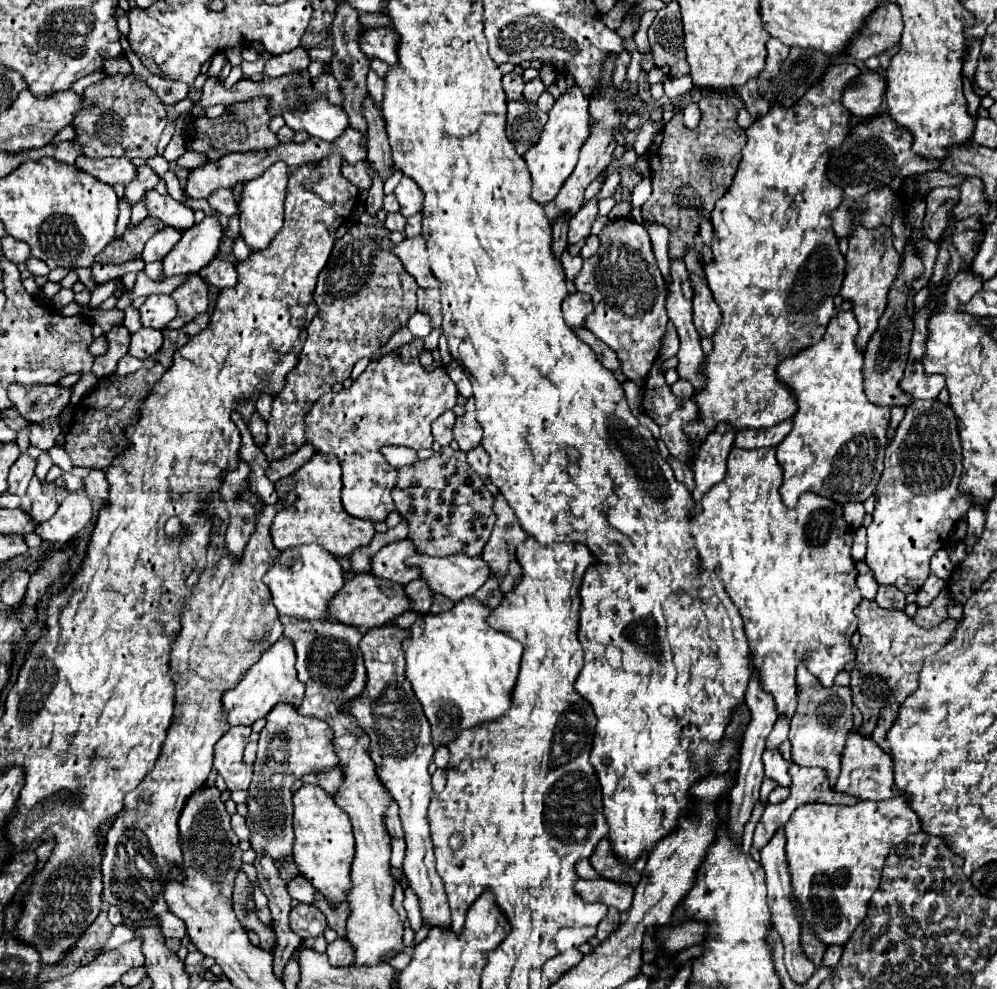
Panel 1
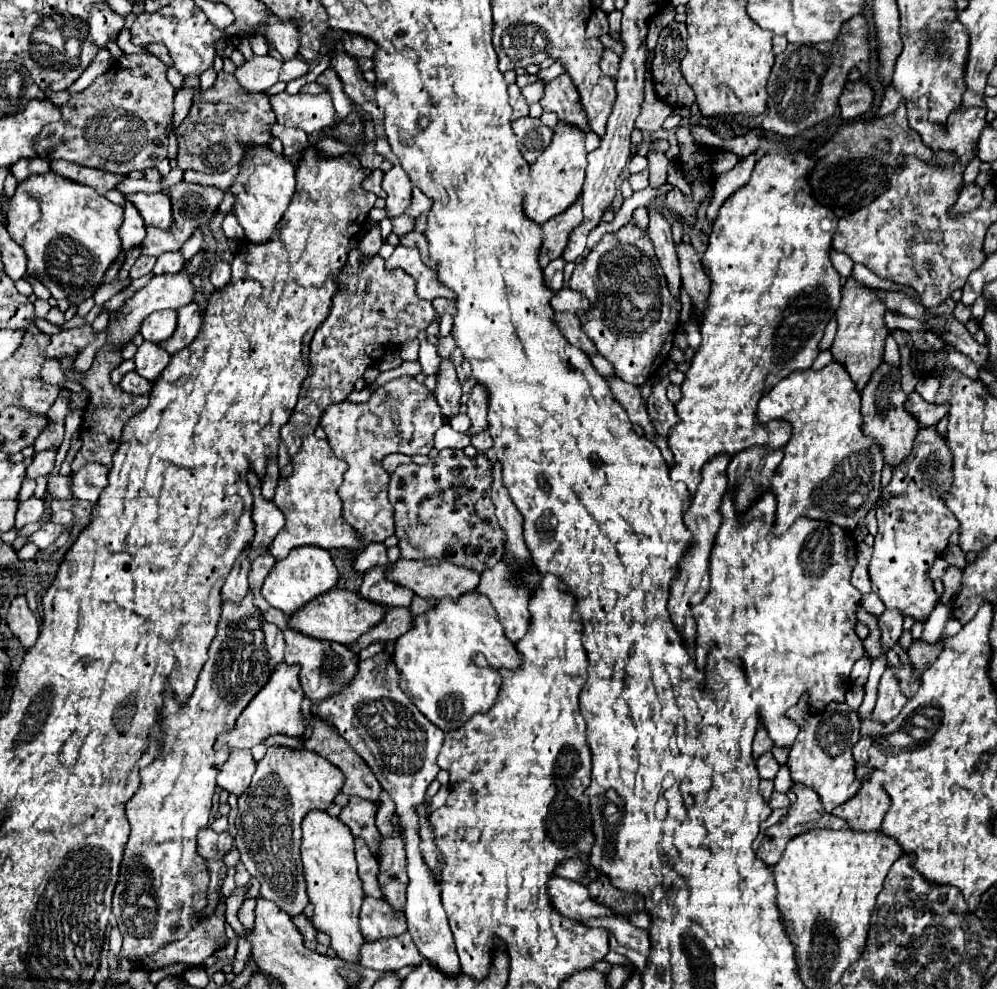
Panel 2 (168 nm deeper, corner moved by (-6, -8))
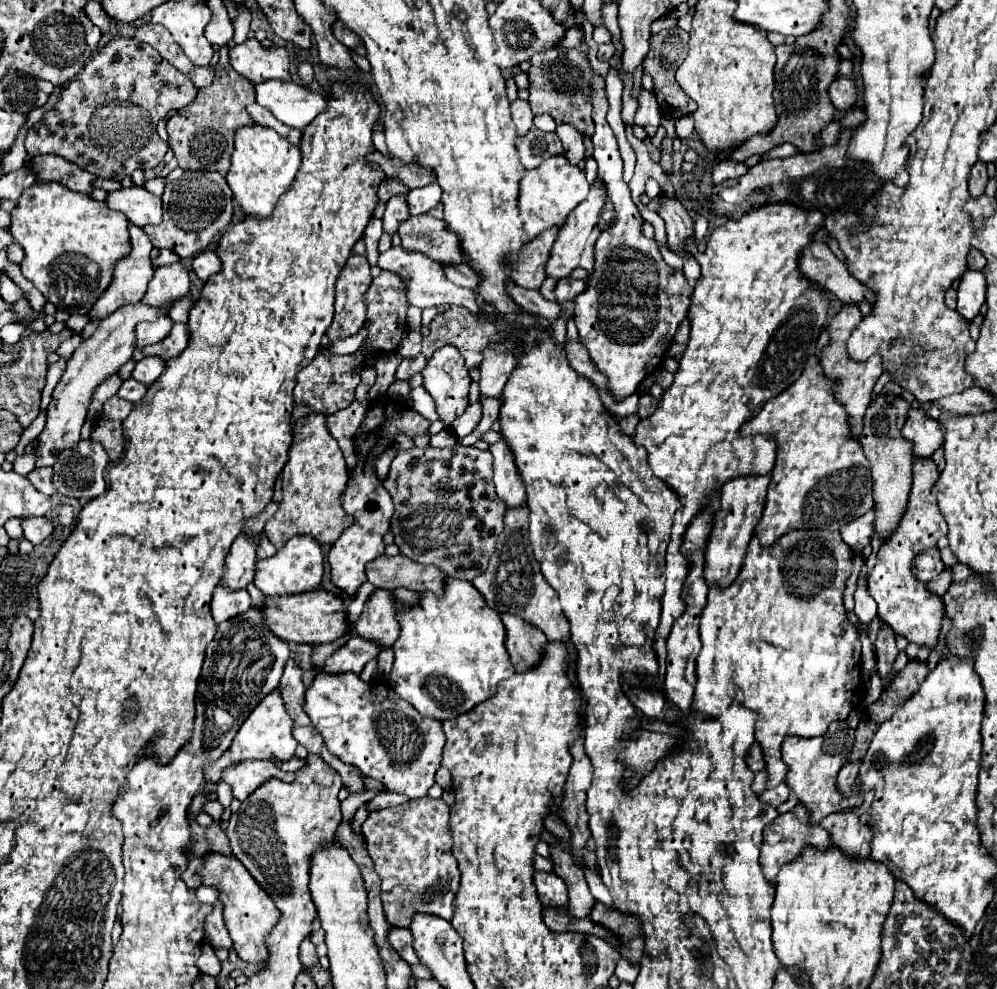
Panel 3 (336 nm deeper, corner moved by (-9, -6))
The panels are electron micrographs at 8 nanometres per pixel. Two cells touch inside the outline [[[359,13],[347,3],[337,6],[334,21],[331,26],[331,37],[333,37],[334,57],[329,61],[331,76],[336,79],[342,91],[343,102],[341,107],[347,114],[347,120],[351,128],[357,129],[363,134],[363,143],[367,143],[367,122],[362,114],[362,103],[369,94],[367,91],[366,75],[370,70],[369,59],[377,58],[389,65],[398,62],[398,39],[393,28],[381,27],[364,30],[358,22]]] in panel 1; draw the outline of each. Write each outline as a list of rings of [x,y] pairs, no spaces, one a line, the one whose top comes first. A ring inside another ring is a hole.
[[[342,3],[337,6],[334,21],[331,26],[331,37],[333,37],[333,52],[334,57],[329,61],[328,65],[331,67],[331,76],[336,79],[339,88],[342,91],[343,102],[341,107],[347,114],[347,120],[351,128],[357,129],[363,134],[363,143],[367,143],[367,122],[362,114],[362,103],[369,94],[367,91],[366,75],[369,66],[369,58],[362,53],[359,48],[358,38],[360,37],[363,28],[358,22],[359,13],[347,3]]]
[[[393,28],[363,29],[358,44],[360,51],[369,59],[377,58],[386,64],[395,65],[398,62],[398,39]]]

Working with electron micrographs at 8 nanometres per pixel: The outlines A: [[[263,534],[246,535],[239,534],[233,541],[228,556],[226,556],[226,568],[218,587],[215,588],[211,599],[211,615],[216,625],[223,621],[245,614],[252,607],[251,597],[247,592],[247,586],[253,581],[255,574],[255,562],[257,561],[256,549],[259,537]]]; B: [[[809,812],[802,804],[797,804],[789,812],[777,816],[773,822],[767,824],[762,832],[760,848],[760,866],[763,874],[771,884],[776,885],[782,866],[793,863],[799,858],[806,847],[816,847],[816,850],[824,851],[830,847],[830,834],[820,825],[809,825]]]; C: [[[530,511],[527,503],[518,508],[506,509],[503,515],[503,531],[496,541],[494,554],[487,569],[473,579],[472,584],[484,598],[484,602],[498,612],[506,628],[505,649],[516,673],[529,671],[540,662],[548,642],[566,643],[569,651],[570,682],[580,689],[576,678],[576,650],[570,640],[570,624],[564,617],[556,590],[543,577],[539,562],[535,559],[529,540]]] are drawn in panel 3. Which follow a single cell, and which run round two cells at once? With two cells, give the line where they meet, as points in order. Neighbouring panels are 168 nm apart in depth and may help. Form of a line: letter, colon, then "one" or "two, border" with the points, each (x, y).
A: two, border (219, 585), (234, 590), (245, 589)
B: one
C: two, border (499, 614), (505, 612), (522, 617), (536, 625), (548, 641)

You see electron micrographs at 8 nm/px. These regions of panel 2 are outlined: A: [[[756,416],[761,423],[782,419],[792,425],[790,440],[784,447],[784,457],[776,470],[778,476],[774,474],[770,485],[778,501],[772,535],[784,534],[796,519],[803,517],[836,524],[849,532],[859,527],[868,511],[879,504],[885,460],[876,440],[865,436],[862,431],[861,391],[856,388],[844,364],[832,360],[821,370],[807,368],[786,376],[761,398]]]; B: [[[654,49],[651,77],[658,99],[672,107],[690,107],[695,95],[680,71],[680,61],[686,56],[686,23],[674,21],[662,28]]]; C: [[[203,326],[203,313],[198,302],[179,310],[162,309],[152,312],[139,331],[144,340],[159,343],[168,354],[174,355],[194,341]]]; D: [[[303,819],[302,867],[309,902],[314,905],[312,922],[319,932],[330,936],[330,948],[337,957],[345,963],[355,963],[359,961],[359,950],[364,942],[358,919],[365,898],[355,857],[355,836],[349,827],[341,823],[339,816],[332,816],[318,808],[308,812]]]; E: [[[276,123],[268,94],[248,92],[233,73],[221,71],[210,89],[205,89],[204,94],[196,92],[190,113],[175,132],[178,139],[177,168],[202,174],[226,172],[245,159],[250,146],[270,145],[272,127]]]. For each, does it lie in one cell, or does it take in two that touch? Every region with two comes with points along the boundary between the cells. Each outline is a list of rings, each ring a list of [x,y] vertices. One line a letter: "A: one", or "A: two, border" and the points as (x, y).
A: one
B: one
C: two, border (177, 310), (175, 329), (167, 338), (159, 343)
D: one
E: one

